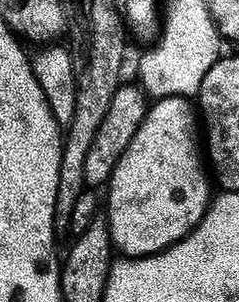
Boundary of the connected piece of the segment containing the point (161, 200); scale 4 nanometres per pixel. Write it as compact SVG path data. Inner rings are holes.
M187 97L155 99L147 107L146 117L136 130L132 142L128 142L124 154L110 170L108 187L105 189L107 192L104 219L106 229L110 232L111 245L117 251L119 248L123 257L150 256L154 252L163 252L177 240L184 239L201 222L202 215L210 207L211 181L208 179L203 157L202 160L198 157L198 140L194 137L194 112L196 116L195 105Z

